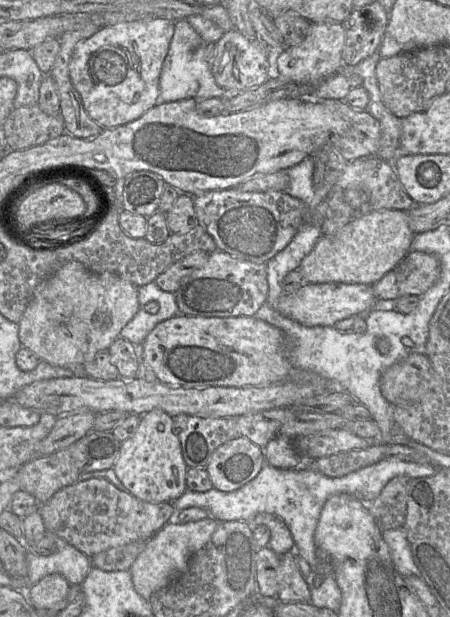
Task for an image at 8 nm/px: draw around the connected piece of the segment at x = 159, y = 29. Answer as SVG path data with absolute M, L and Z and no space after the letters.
M142 18L104 26L76 46L69 63L70 79L81 97L85 111L102 129L116 128L132 122L157 105L160 75L174 27L175 21L166 18Z

